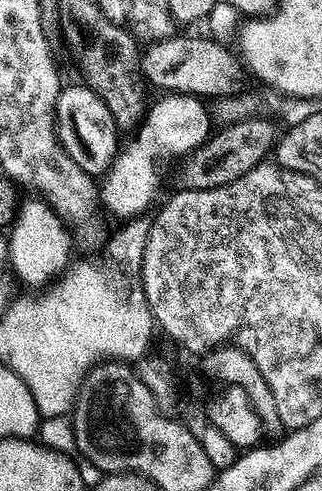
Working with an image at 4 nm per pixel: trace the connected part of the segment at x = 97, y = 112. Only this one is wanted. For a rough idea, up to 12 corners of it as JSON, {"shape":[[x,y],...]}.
{"shape":[[82,82],[58,95],[61,143],[94,178],[120,151],[112,111]]}

